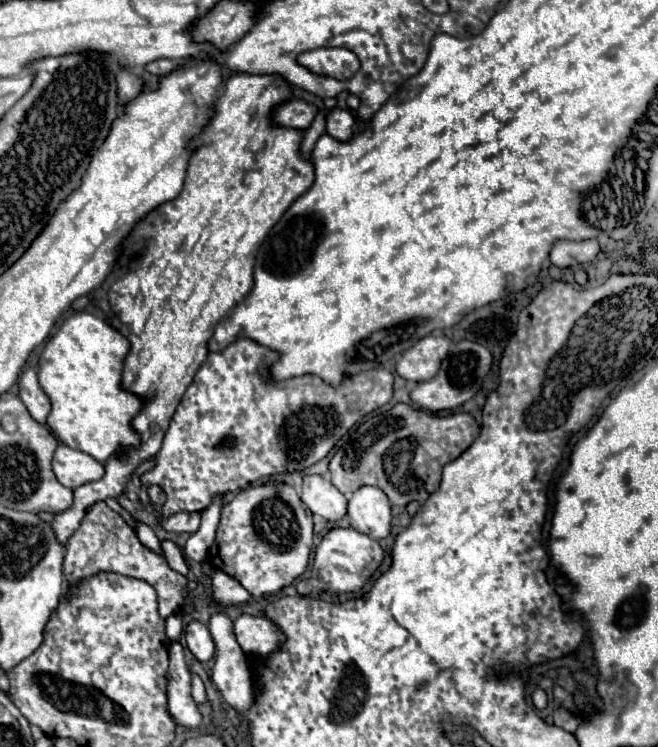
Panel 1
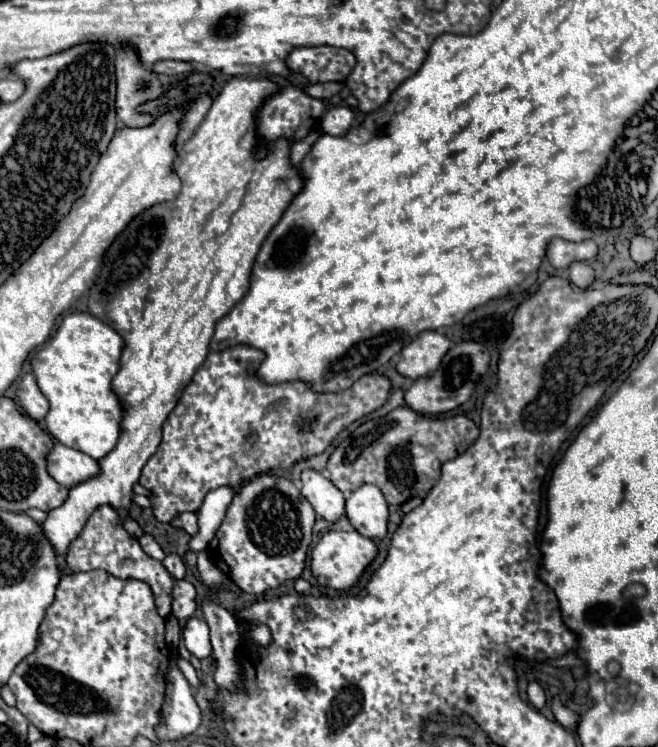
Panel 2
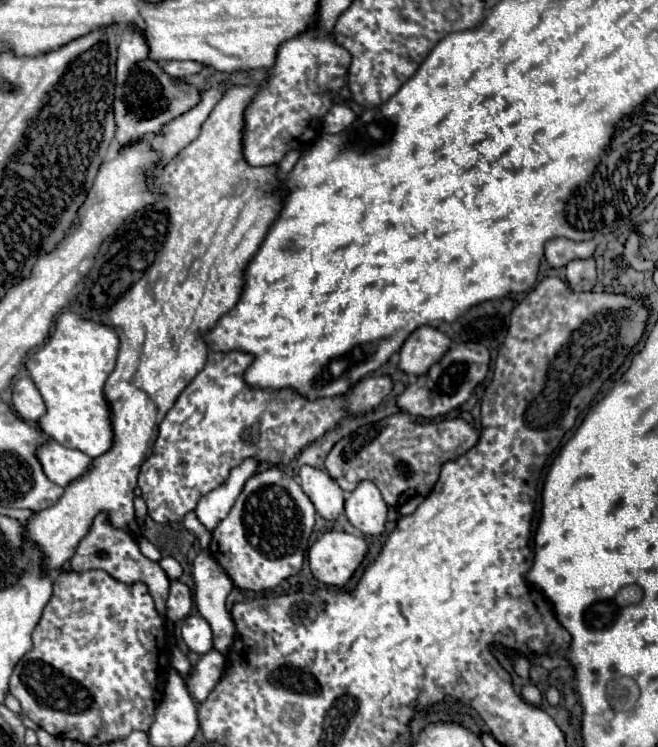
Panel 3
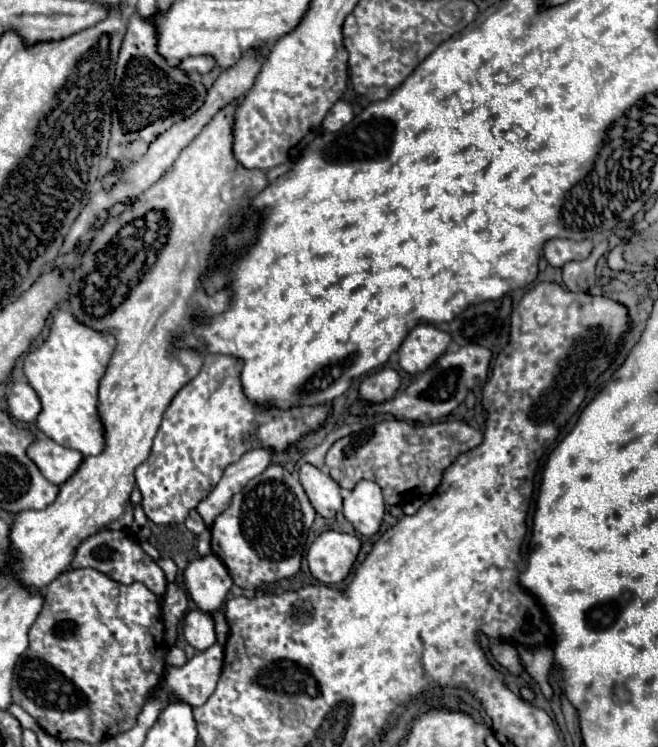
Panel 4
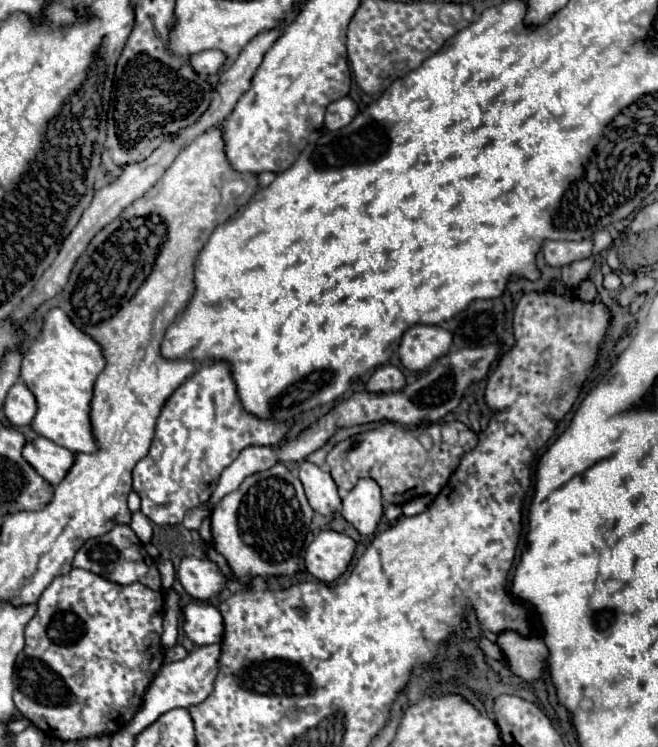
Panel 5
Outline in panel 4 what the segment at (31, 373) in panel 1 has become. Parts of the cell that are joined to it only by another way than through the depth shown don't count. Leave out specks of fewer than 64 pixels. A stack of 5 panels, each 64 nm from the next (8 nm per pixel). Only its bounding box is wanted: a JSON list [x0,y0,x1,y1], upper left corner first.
[8,380,42,422]

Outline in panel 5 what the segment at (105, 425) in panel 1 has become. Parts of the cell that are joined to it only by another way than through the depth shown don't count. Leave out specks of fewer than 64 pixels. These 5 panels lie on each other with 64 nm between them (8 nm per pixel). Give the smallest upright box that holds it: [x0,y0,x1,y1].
[20,308,104,454]

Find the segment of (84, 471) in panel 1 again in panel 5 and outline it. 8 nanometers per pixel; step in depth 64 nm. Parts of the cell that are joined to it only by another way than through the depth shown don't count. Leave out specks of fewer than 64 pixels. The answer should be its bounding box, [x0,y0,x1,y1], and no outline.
[22,436,76,486]

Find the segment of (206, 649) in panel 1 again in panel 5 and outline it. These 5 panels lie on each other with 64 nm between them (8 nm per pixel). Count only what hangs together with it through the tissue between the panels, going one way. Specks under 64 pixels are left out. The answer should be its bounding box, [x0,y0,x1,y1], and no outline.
[182,602,224,644]

